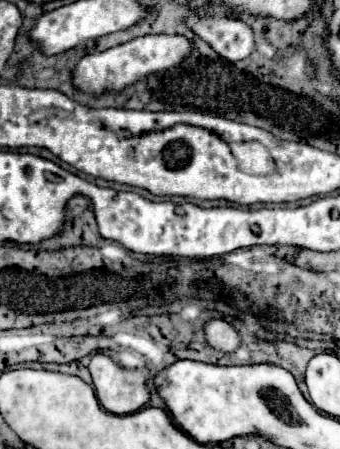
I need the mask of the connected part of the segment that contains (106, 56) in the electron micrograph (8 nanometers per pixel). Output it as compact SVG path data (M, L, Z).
M155 34L155 36L141 36L133 40L119 44L103 52L86 54L73 70L73 86L79 92L85 92L89 96L101 96L101 92L119 92L141 78L147 78L151 74L161 74L185 60L189 52L193 50L193 42L179 34Z

